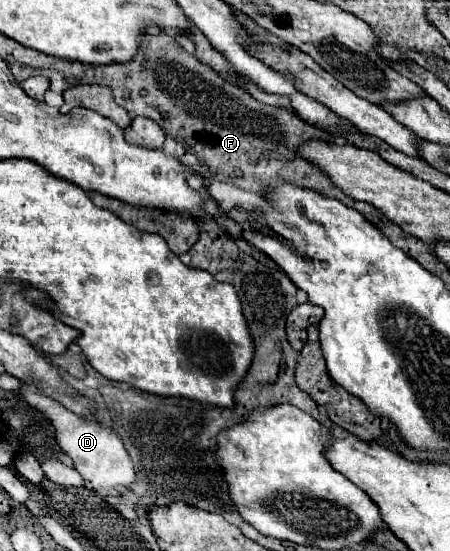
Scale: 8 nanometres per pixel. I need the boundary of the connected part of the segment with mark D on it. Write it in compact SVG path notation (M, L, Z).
M32 385L26 387L24 391L20 391L22 399L32 405L34 409L42 411L54 425L56 429L56 439L62 447L62 451L66 455L72 457L74 461L74 469L84 477L84 481L98 491L100 495L122 495L124 489L128 489L134 481L136 481L136 471L134 471L134 463L130 459L130 455L126 453L122 441L116 437L116 433L112 429L104 429L98 421L84 421L78 415L74 415L72 411L68 411L64 405L60 405L58 401L38 393Z

